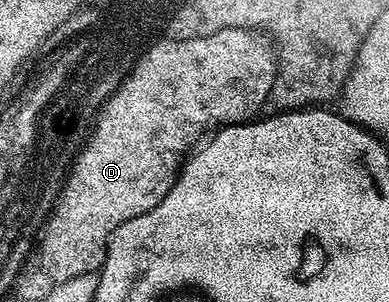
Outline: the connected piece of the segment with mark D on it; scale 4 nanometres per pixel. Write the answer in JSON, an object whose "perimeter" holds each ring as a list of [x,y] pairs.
{"perimeter":[[[251,28],[219,29],[217,33],[210,33],[205,37],[190,37],[177,41],[175,44],[163,45],[161,48],[152,50],[152,53],[144,59],[140,68],[136,69],[135,76],[131,77],[127,85],[124,85],[124,89],[121,89],[119,96],[116,97],[115,101],[112,101],[112,105],[109,105],[107,113],[104,114],[103,124],[100,124],[99,132],[96,133],[95,140],[92,140],[88,153],[85,153],[83,160],[80,161],[75,177],[72,177],[71,185],[68,186],[68,192],[64,193],[59,212],[56,213],[51,228],[48,228],[46,247],[43,250],[44,265],[48,277],[53,282],[69,281],[78,275],[96,273],[108,250],[108,240],[112,238],[112,232],[118,227],[122,227],[122,223],[126,223],[131,217],[142,215],[146,211],[158,207],[158,203],[162,203],[162,199],[168,194],[170,187],[176,181],[186,154],[197,144],[195,141],[200,136],[203,138],[205,135],[211,134],[217,127],[238,125],[253,120],[261,112],[259,109],[263,105],[265,107],[269,104],[271,88],[274,87],[276,77],[277,50],[271,44],[268,46],[264,39],[266,40],[266,37],[263,32],[253,31]]]}

